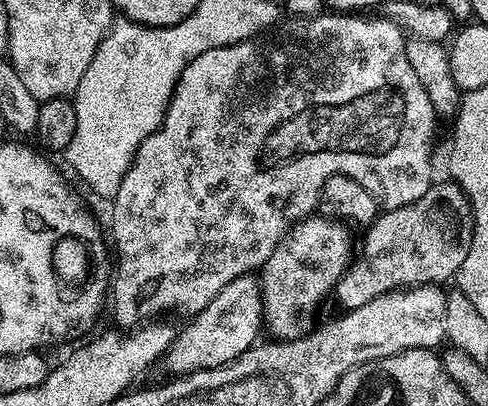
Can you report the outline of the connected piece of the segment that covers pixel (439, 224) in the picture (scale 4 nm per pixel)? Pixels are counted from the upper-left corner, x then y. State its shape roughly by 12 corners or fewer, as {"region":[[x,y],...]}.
{"region":[[456,183],[382,210],[337,282],[342,308],[452,280],[467,257]]}

